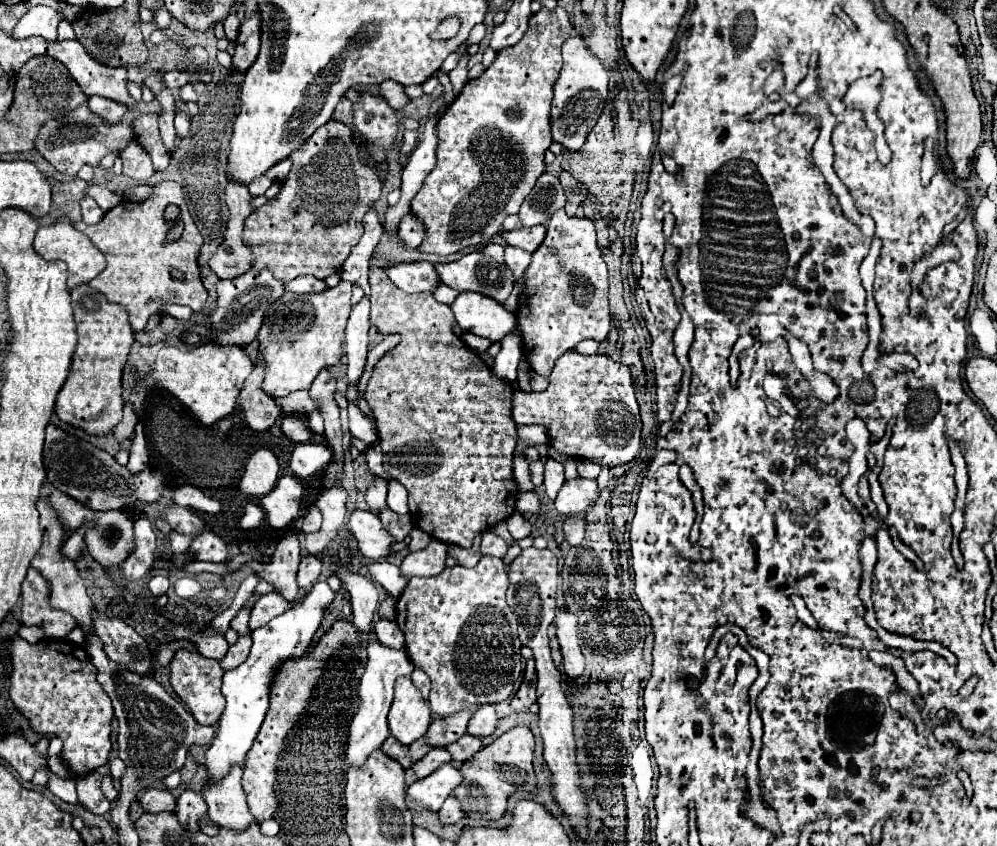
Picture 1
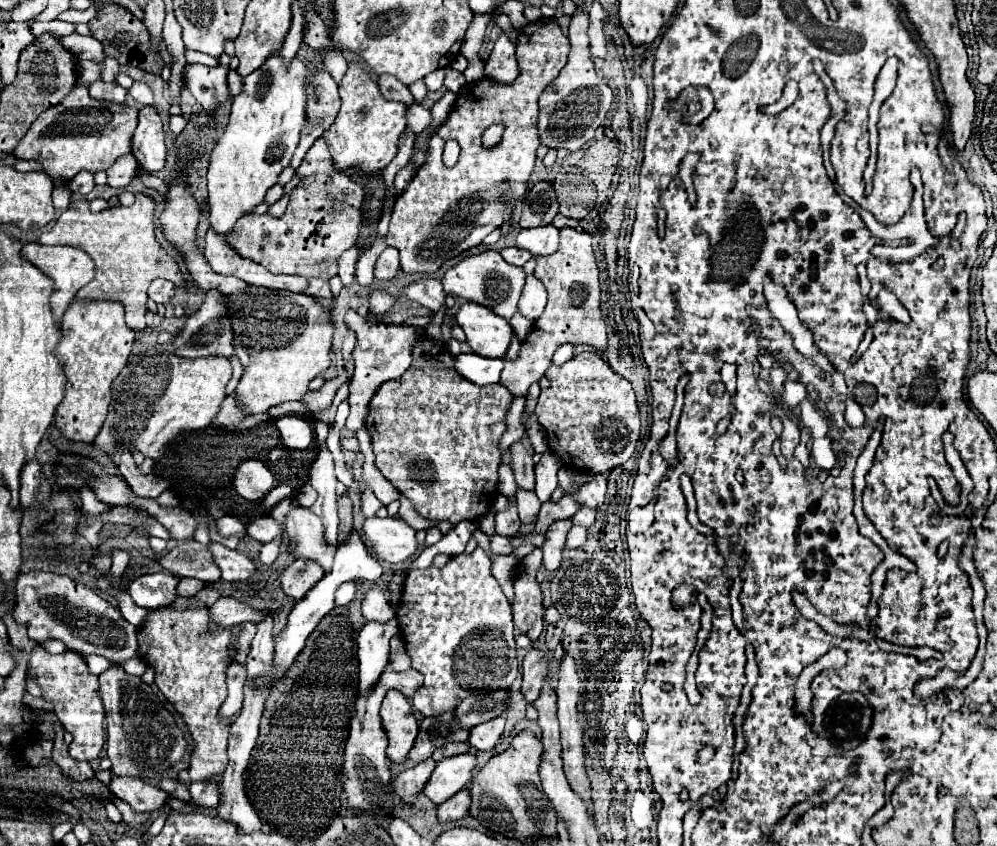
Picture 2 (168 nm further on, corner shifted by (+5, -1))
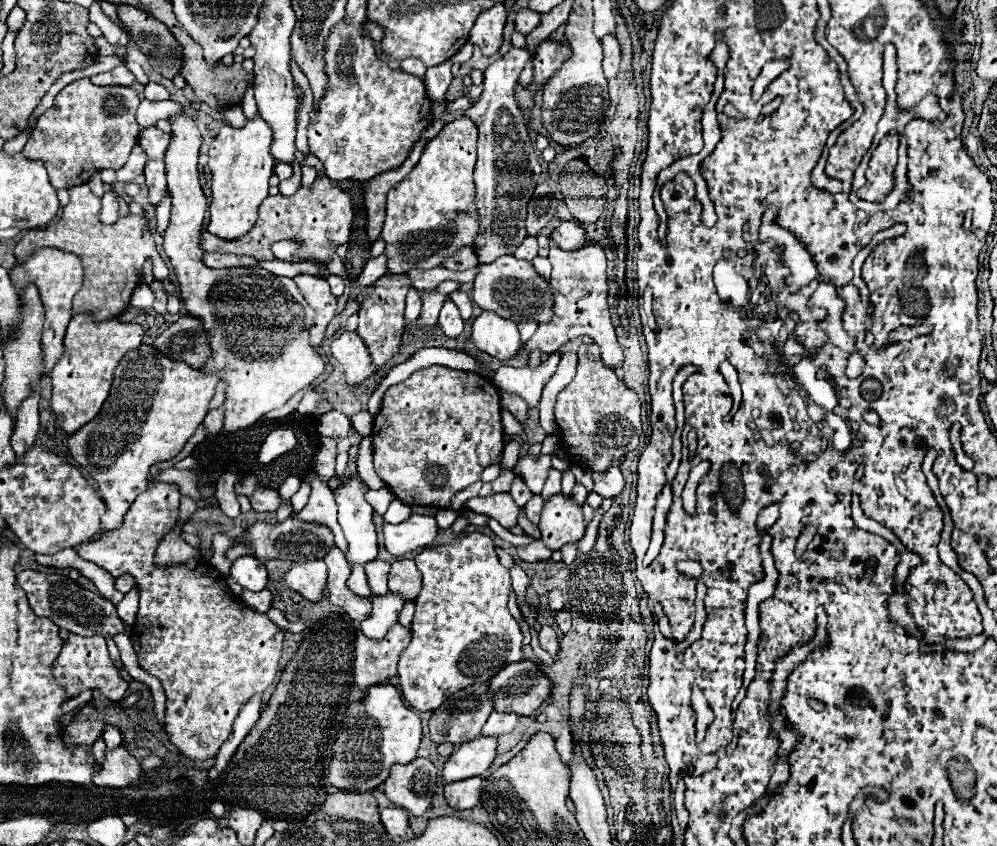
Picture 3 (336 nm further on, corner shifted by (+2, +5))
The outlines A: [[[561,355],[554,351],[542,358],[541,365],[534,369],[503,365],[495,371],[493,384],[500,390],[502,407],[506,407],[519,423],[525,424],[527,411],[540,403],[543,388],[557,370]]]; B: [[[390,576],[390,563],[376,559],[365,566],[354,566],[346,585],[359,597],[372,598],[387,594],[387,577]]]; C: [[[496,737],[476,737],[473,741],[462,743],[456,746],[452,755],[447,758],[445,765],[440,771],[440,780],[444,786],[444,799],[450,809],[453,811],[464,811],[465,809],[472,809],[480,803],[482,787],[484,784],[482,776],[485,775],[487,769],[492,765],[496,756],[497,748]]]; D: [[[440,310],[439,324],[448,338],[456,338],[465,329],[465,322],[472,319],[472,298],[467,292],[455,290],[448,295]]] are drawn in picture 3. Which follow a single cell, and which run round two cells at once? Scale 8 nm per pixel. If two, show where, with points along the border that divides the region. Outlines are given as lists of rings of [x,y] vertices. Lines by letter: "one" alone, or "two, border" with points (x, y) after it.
A: two, border (500, 390), (517, 394), (525, 401), (529, 408)
B: two, border (364, 566), (363, 570), (367, 579), (370, 597)
C: two, border (481, 776), (469, 776), (444, 784)
D: two, border (449, 298), (457, 307), (464, 322)

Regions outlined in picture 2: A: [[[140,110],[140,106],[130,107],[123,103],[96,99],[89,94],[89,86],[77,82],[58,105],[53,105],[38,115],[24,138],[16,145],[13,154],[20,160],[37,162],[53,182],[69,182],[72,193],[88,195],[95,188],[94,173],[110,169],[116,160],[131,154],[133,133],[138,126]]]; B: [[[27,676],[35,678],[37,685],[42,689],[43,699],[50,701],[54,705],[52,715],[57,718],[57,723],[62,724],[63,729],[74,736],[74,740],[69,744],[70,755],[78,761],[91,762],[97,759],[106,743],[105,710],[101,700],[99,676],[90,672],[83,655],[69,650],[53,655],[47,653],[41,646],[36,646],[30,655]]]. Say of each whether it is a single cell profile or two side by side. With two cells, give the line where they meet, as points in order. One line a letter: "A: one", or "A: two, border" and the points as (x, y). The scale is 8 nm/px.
A: two, border (93, 174), (83, 169), (68, 181)
B: one

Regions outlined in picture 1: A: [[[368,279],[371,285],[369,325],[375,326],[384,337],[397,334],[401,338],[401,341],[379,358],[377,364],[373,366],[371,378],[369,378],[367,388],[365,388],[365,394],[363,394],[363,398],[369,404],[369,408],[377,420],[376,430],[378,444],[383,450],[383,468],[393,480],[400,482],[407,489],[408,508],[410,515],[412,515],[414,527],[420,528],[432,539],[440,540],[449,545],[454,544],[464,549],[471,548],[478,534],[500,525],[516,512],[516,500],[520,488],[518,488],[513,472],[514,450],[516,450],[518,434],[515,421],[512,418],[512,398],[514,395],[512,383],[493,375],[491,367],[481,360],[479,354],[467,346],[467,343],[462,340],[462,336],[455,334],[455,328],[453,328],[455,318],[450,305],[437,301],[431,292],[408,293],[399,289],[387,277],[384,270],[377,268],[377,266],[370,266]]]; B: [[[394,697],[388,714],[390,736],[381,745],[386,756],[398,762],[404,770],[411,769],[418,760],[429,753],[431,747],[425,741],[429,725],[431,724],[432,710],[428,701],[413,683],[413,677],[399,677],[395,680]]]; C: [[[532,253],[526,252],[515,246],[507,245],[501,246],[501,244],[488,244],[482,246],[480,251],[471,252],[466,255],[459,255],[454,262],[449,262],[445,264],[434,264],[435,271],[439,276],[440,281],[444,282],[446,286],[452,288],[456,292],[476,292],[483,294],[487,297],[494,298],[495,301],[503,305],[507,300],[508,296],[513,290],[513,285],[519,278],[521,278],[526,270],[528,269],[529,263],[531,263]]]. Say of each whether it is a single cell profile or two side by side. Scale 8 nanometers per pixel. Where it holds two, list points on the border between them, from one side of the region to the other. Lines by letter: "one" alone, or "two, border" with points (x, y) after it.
A: one
B: two, border (390, 735), (404, 744), (409, 744), (418, 737), (423, 737)
C: two, border (504, 247), (503, 260), (514, 282)

